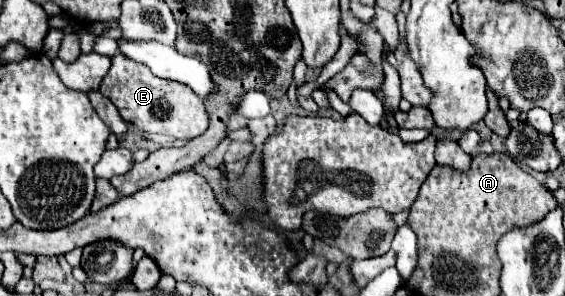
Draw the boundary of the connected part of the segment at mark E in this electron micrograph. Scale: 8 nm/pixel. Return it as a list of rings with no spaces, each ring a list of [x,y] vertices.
[[[121,53],[111,57],[111,69],[103,77],[99,91],[113,101],[125,121],[135,123],[147,133],[163,133],[173,135],[175,139],[189,141],[207,131],[209,113],[201,97],[197,97],[183,83],[167,81],[153,75],[147,67],[143,67],[143,63],[137,63]]]

